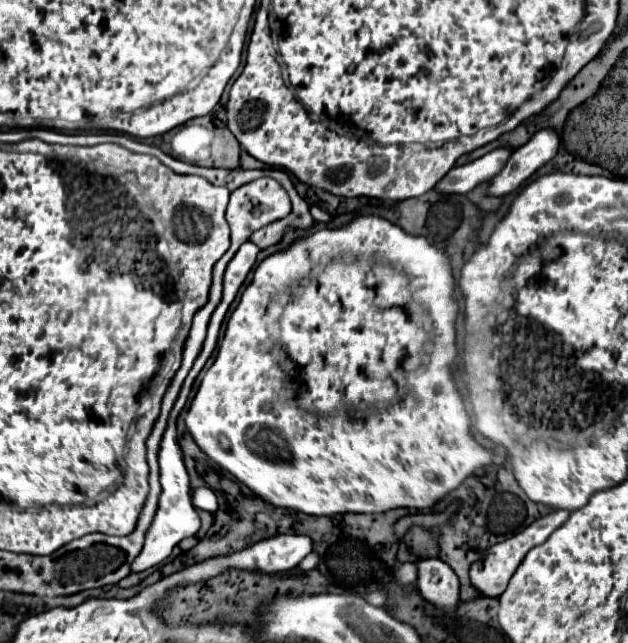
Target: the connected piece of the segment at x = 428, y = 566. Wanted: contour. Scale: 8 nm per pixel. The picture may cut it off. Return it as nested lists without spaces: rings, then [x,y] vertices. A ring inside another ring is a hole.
[[[438,557],[422,559],[418,563],[416,587],[420,595],[436,607],[440,615],[450,615],[458,609],[458,577],[456,573]]]

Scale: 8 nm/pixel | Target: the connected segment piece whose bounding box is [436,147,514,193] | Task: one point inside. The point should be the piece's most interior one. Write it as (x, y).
(462, 179)

